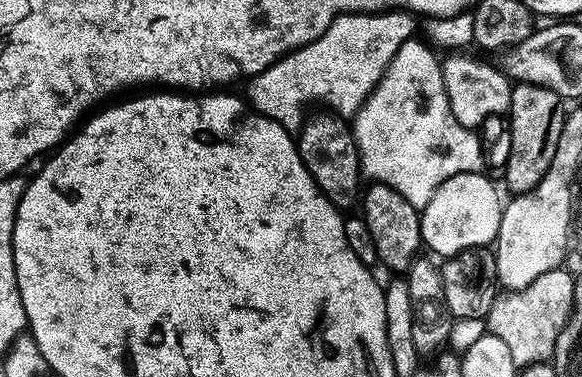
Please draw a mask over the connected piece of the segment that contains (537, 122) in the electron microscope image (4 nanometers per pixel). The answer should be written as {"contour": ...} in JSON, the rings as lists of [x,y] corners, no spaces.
{"contour":[[[516,84],[511,91],[511,146],[507,168],[502,170],[501,177],[507,180],[507,185],[512,189],[512,194],[522,195],[538,187],[542,177],[549,171],[553,160],[557,139],[560,138],[565,116],[559,94],[549,91],[540,85]]]}

